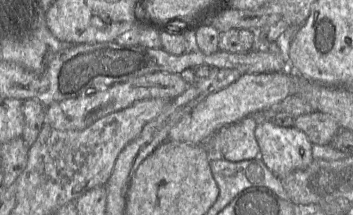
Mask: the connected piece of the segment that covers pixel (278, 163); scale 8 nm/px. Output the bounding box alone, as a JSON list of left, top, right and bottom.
[255,120,313,178]

